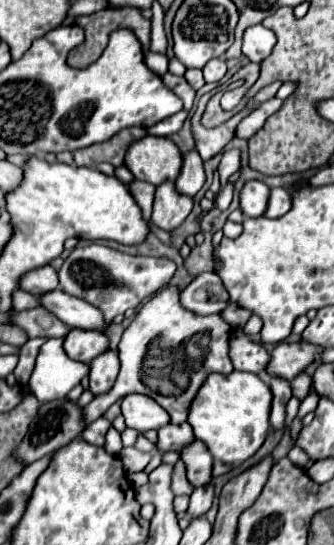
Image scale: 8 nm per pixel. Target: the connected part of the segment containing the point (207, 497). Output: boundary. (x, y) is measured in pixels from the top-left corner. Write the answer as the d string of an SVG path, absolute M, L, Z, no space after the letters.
M201 486L201 488L195 488L195 492L191 494L191 502L189 502L189 508L187 508L187 514L189 518L199 518L199 516L205 516L207 510L211 508L211 502L213 502L213 486Z

